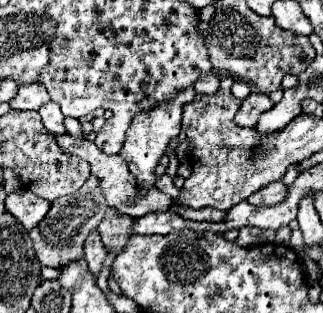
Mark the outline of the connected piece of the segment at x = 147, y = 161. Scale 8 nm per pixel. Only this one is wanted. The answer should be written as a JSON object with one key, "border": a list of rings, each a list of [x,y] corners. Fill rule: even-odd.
{"border":[[[188,88],[188,92],[180,92],[180,96],[176,96],[176,100],[172,100],[172,104],[160,104],[160,108],[154,108],[154,112],[148,112],[148,116],[136,116],[136,120],[132,120],[132,124],[126,132],[126,140],[120,150],[120,156],[126,160],[132,176],[136,178],[136,188],[138,188],[140,196],[148,194],[148,190],[154,186],[154,182],[156,182],[154,168],[158,166],[168,142],[180,134],[182,108],[186,102],[192,102],[194,96],[196,96],[194,88]]]}

